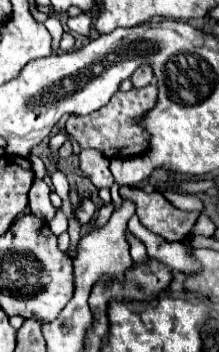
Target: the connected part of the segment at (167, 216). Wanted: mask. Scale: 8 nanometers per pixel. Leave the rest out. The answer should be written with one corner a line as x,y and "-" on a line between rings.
123,186
120,195
135,204
142,226
162,236
166,242
186,240
200,216
198,212
184,212
174,208
160,192
146,193
138,186

